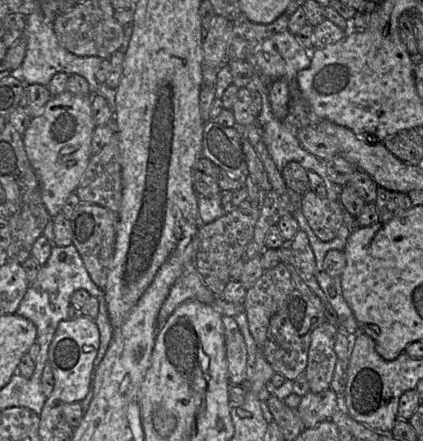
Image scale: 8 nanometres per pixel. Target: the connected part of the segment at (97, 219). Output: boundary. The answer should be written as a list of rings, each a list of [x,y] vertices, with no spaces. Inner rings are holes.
[[[80,203],[70,218],[72,244],[79,252],[91,280],[104,291],[115,251],[117,214],[92,203]]]

